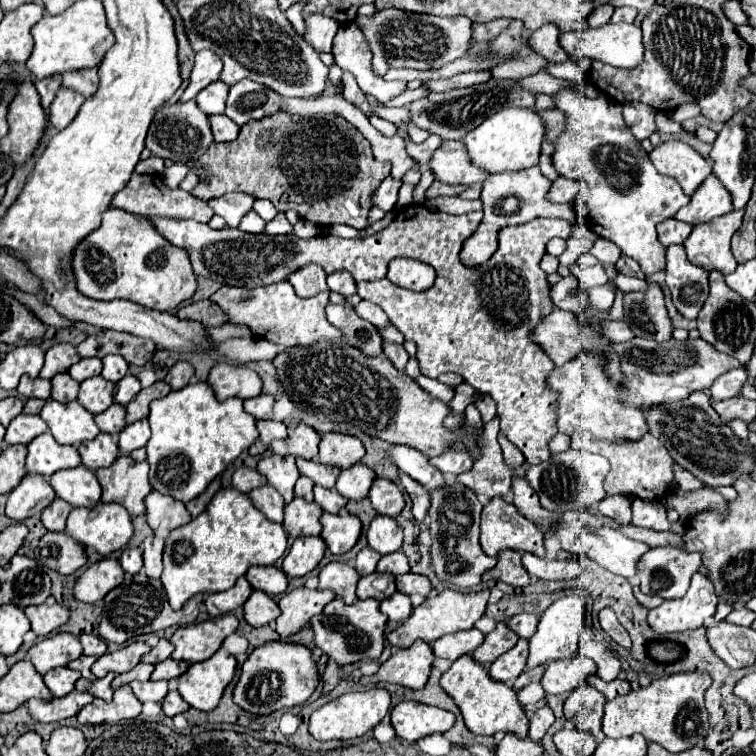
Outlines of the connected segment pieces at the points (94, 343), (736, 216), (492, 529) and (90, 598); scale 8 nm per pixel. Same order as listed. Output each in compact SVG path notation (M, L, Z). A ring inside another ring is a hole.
M102 330L98 334L88 336L82 344L78 344L78 354L82 358L88 358L88 356L104 358L108 354L120 354L126 358L128 364L144 366L156 354L156 346L128 332Z
M732 210L724 216L712 218L712 222L696 224L684 242L688 260L706 270L720 270L722 274L736 270L738 264L734 260L730 240L740 228L742 216L744 210Z
M496 496L492 498L484 510L482 510L482 522L480 522L480 546L482 550L488 554L488 556L496 556L500 550L504 548L512 548L512 550L518 550L518 552L532 552L540 558L546 556L546 550L544 550L544 532L534 524L530 522L528 518L524 518L514 504L506 502L504 498Z
M98 560L74 584L74 598L80 602L96 604L124 580L124 570L118 560Z

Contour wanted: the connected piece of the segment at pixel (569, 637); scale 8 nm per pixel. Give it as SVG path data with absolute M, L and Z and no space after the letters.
M568 594L554 604L548 606L548 610L540 616L538 630L530 638L530 656L526 668L534 668L538 664L550 664L552 660L560 658L572 658L578 654L578 636L586 626L586 604L578 594Z

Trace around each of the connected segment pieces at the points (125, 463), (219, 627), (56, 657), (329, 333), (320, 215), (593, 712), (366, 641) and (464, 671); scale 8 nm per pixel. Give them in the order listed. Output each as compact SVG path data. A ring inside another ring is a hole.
M118 456L112 466L96 470L96 476L102 486L102 502L118 502L130 516L144 514L144 498L150 492L148 462Z
M232 614L216 616L216 620L206 620L200 624L182 626L170 638L170 642L174 644L172 658L186 662L202 662L210 658L222 646L224 638L236 628L238 620Z
M68 632L54 634L34 644L28 650L28 658L40 674L46 674L48 670L58 666L66 666L70 660L76 660L80 656L82 656L82 646L78 642L78 636Z
M278 282L272 286L260 286L260 288L236 288L236 286L224 284L220 290L216 290L210 296L210 300L216 302L220 308L224 308L230 322L246 324L252 328L256 336L290 348L300 344L308 346L320 340L330 340L330 342L340 340L340 330L334 328L326 318L326 306L330 302L328 294L330 290L304 300L292 290L290 282Z
M272 114L256 122L246 122L240 134L232 142L212 142L208 150L194 162L200 168L210 170L210 178L196 186L192 192L202 200L218 198L226 192L248 192L256 198L270 200L276 210L296 210L300 218L312 220L322 226L348 224L354 228L366 228L368 210L372 208L370 196L380 186L380 182L390 174L390 162L378 162L372 156L370 142L356 130L350 122L344 122L338 114L326 116L298 116L298 114Z
M580 684L564 702L566 720L574 722L586 734L602 736L602 716L604 716L604 694L600 694L590 684Z
M334 598L328 606L324 606L322 614L314 616L312 630L314 630L314 644L336 660L340 666L354 664L360 660L376 660L384 650L384 624L388 618L378 608L378 600L356 600L354 604L346 604L342 598Z
M472 654L460 656L448 672L442 674L440 686L456 700L456 704L462 710L464 722L470 732L474 734L484 734L492 736L496 732L514 732L520 734L522 738L528 736L528 726L530 720L524 712L524 706L518 702L516 690L504 682L494 680L488 674L488 668L472 658Z

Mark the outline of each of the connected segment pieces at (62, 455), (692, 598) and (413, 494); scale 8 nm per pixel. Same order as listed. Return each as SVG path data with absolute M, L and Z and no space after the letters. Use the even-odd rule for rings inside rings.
M50 432L36 436L28 444L26 470L32 474L40 474L50 478L56 470L74 468L80 464L80 454L74 446L64 446L54 440Z
M696 572L688 592L678 600L666 600L648 612L648 624L656 634L694 630L716 612L718 596L708 576Z
M400 474L400 482L402 482L402 486L406 488L406 492L412 498L412 504L414 504L412 506L412 514L414 514L414 518L418 522L422 522L424 516L426 516L426 512L428 512L428 506L430 506L428 490L424 486L416 484L412 478L408 478L408 474Z

